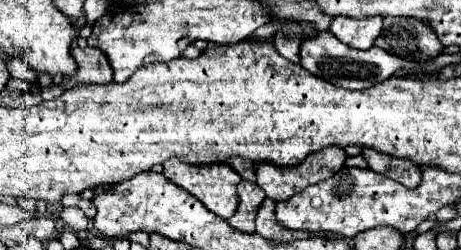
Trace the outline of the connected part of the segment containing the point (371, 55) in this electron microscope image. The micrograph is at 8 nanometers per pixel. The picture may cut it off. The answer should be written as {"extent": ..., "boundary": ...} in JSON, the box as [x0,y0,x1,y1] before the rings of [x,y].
{"extent":[301,32,429,90],"boundary":[[[319,32],[317,38],[301,44],[301,66],[305,70],[309,70],[311,74],[315,74],[315,76],[319,76],[331,84],[337,84],[343,88],[353,88],[353,90],[369,88],[377,82],[383,82],[389,76],[393,76],[397,70],[405,70],[411,74],[419,72],[425,64],[429,64],[429,62],[405,60],[405,58],[399,58],[395,54],[389,54],[387,50],[381,50],[379,46],[371,46],[369,50],[357,50],[357,48],[345,46],[331,32]]]}

